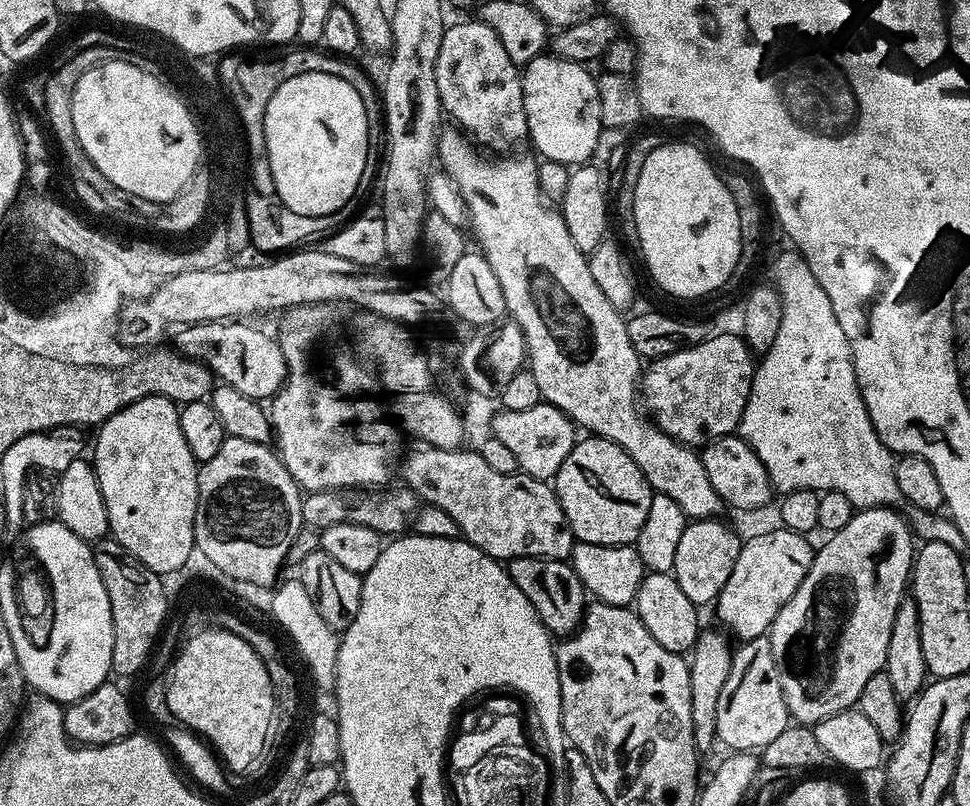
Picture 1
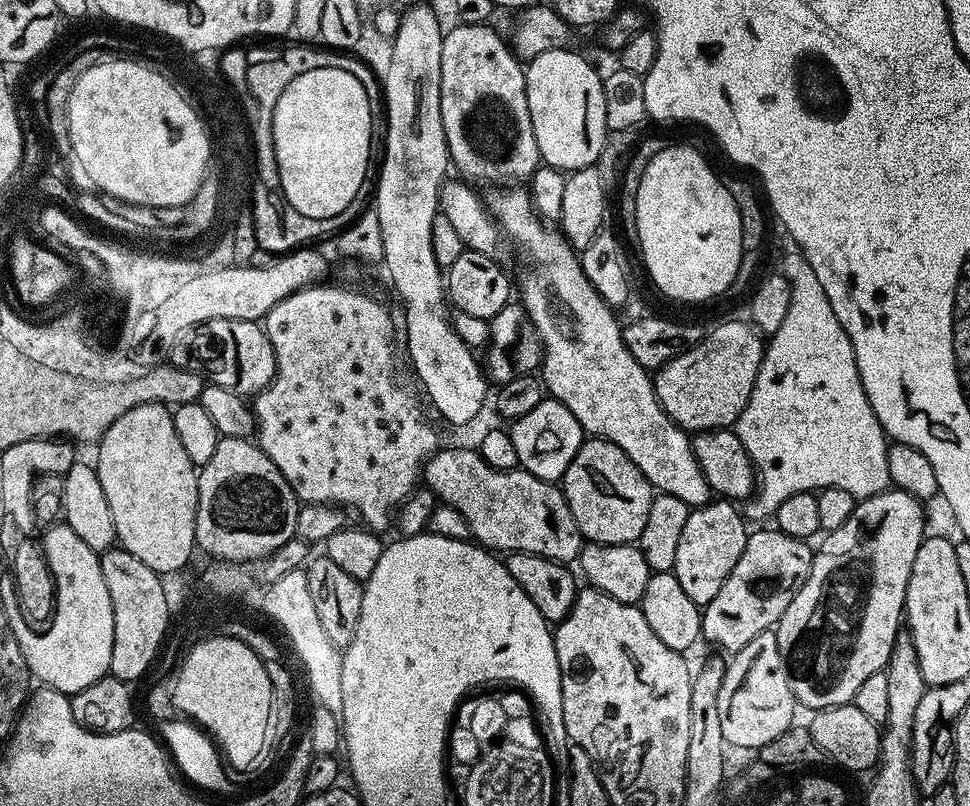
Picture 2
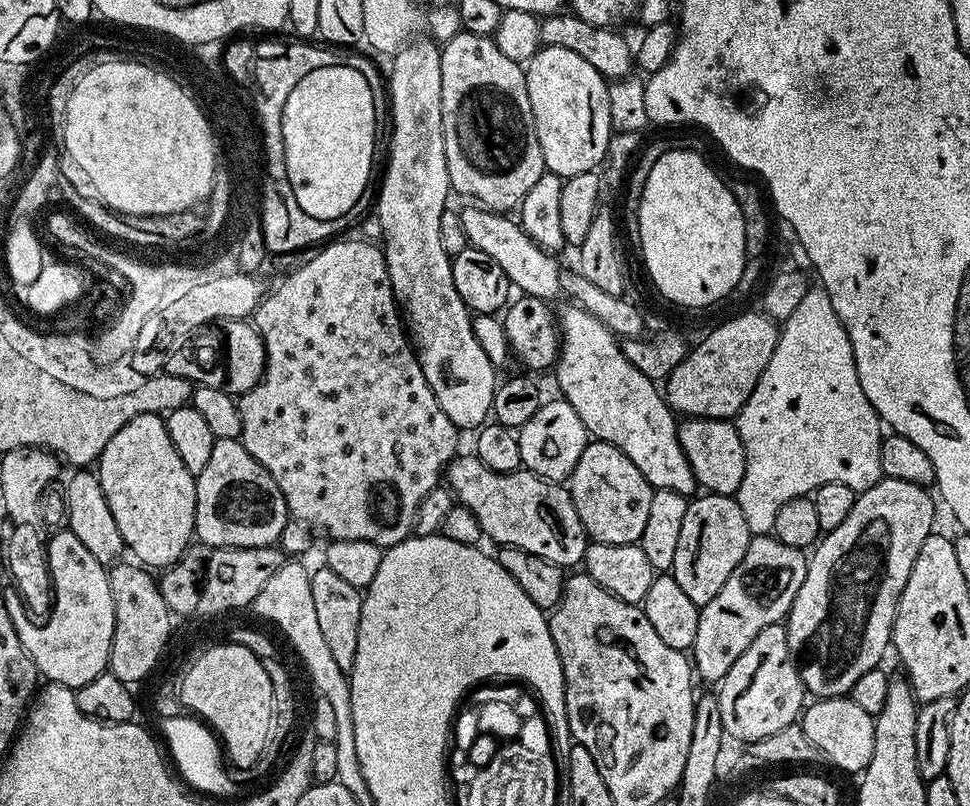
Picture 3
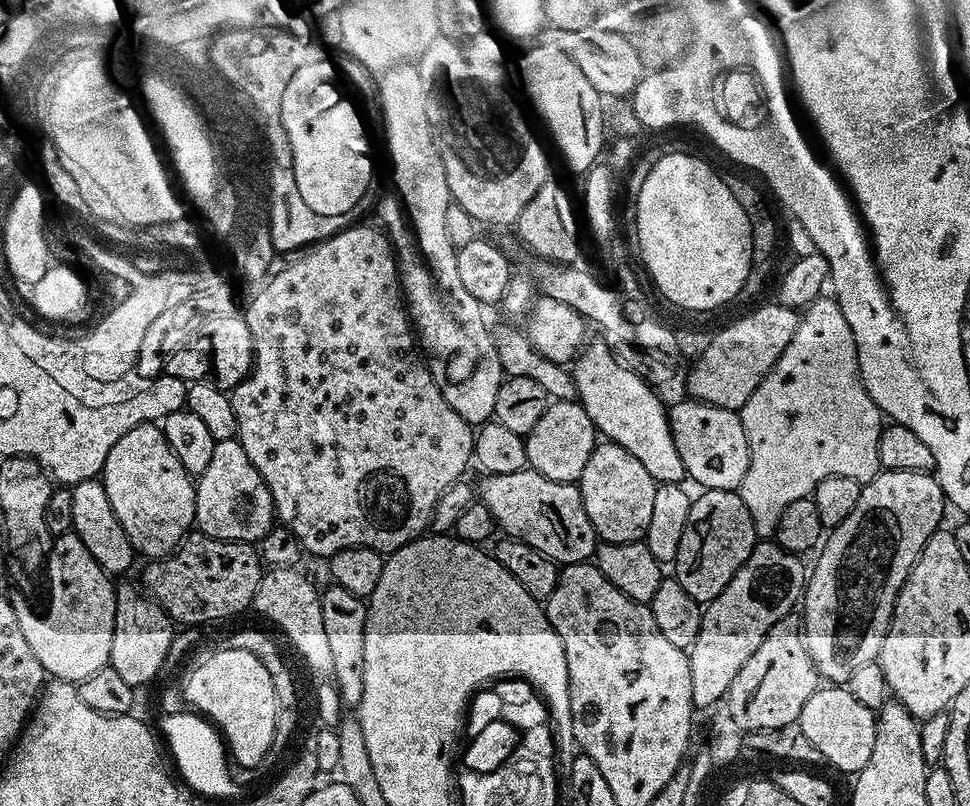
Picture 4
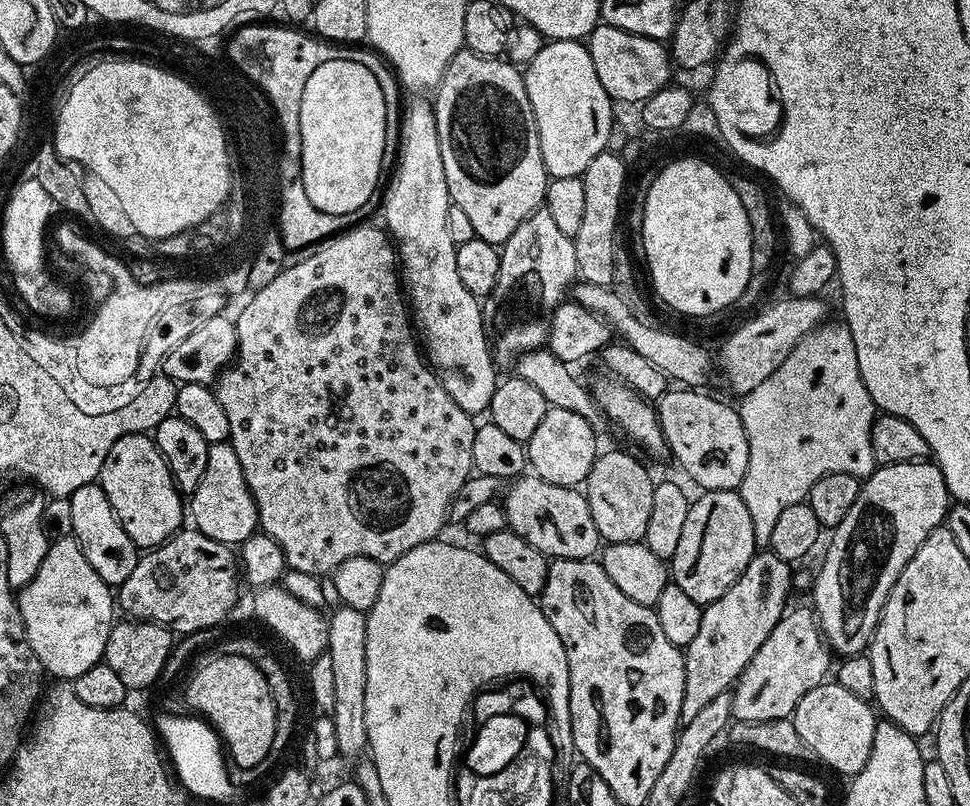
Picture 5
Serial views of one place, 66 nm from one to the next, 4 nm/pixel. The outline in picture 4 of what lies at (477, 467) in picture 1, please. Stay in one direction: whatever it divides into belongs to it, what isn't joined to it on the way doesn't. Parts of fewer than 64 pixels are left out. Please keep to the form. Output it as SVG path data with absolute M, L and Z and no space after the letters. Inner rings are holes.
M531 467L514 474L485 475L483 479L480 488L478 484L479 503L490 510L497 529L505 537L529 544L560 566L583 564L593 559L598 537L575 483L552 481Z

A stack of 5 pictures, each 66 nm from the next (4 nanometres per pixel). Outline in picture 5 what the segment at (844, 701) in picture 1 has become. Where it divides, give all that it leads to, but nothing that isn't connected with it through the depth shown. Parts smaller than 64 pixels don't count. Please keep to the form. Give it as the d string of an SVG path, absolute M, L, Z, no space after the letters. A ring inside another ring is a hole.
M917 462L915 464L885 464L877 467L871 476L861 483L858 498L854 498L854 506L850 506L850 514L842 518L836 528L831 529L832 541L824 552L824 561L820 564L820 573L815 573L810 589L811 607L820 623L824 639L837 657L861 655L871 645L872 635L880 621L882 610L886 606L886 598L898 582L898 574L918 554L918 546L930 538L935 528L945 523L950 497L946 478L942 470L934 462Z

